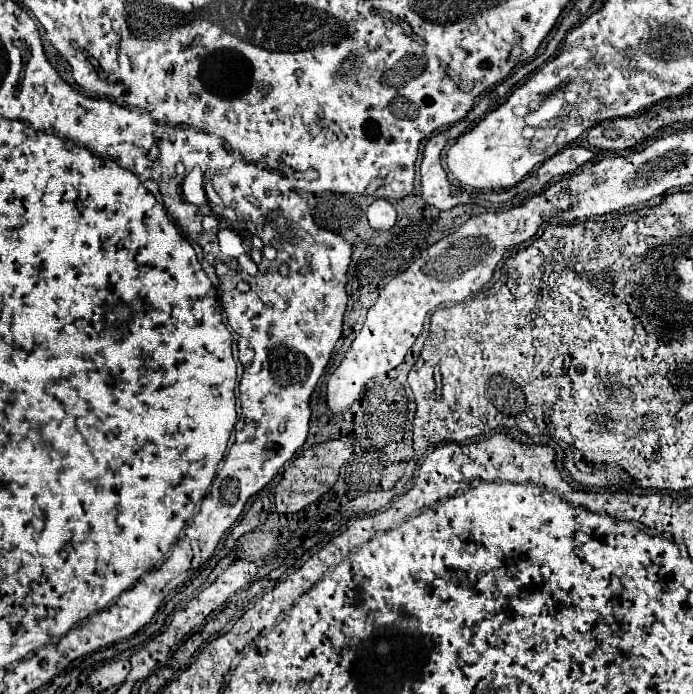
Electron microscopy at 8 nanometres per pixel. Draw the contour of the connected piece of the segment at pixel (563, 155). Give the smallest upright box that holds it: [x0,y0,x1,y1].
[535,146,593,190]

